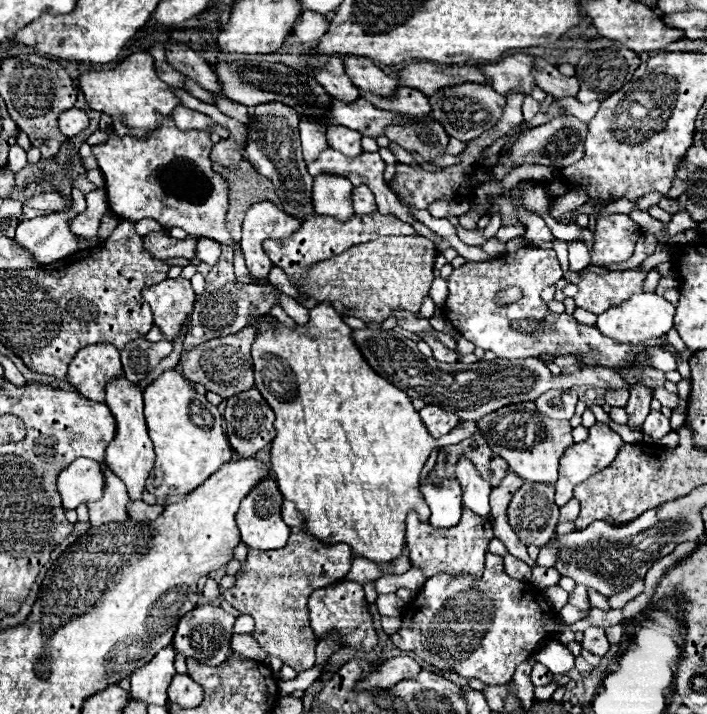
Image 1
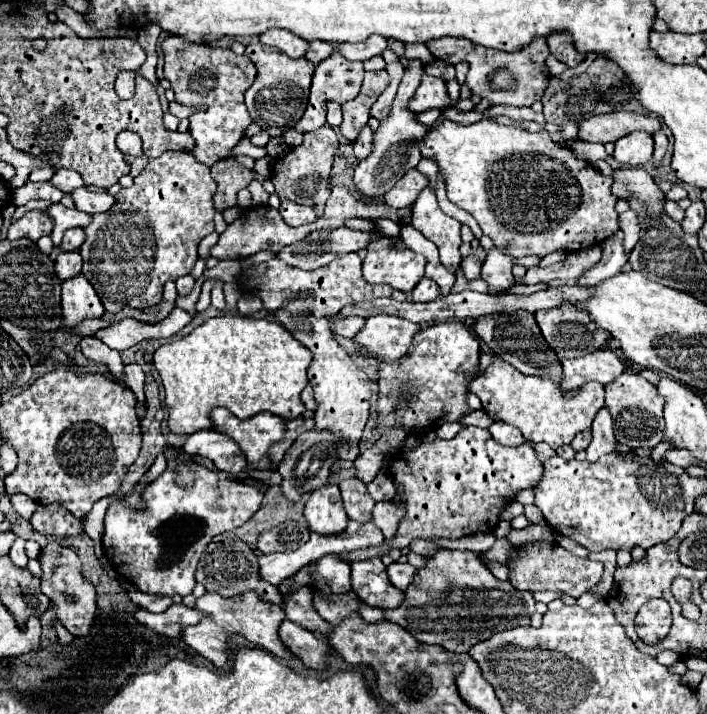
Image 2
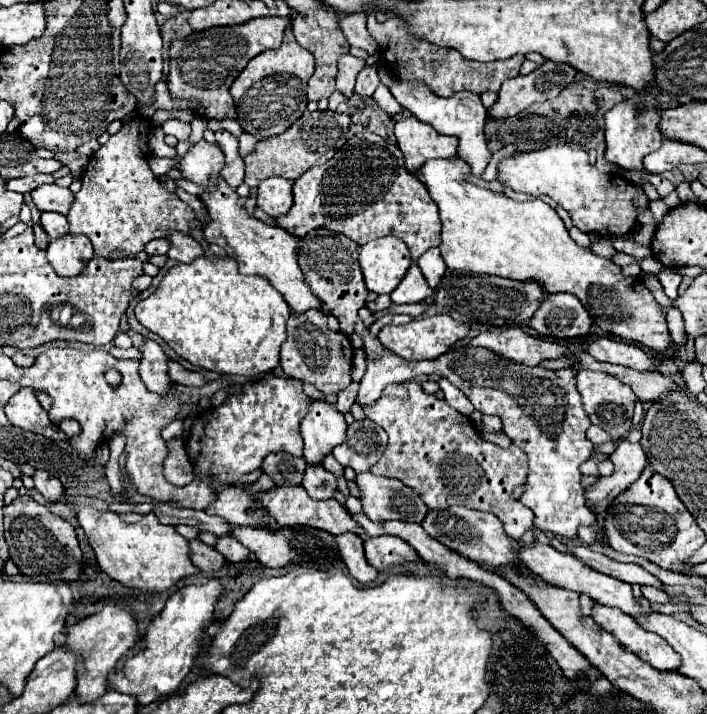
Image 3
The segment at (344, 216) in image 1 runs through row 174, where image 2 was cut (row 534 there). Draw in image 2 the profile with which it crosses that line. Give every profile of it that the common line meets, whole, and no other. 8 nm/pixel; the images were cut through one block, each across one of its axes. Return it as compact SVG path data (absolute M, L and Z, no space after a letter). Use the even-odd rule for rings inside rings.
M324 486L314 490L306 502L304 518L312 532L320 532L322 536L334 536L336 532L344 532L348 524L348 516L342 506L338 486Z

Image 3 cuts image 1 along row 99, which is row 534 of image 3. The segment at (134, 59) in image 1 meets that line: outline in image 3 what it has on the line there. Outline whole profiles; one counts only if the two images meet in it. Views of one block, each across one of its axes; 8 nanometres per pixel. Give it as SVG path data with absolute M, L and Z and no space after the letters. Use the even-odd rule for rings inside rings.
M80 506L76 518L96 552L98 566L124 586L140 588L144 592L162 592L176 580L198 572L188 556L188 540L176 534L172 526L160 524L154 512L144 514L142 522L128 524L118 512L100 512L92 506Z

